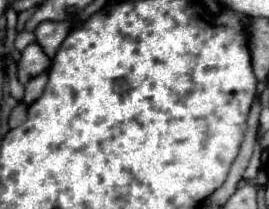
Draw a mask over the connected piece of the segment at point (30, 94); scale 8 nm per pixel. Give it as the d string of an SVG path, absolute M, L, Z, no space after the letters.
M42 72L42 74L36 76L34 80L30 80L30 82L26 84L26 96L24 96L24 102L26 102L26 104L36 102L36 100L40 98L40 94L44 92L46 82L48 82L48 72Z

